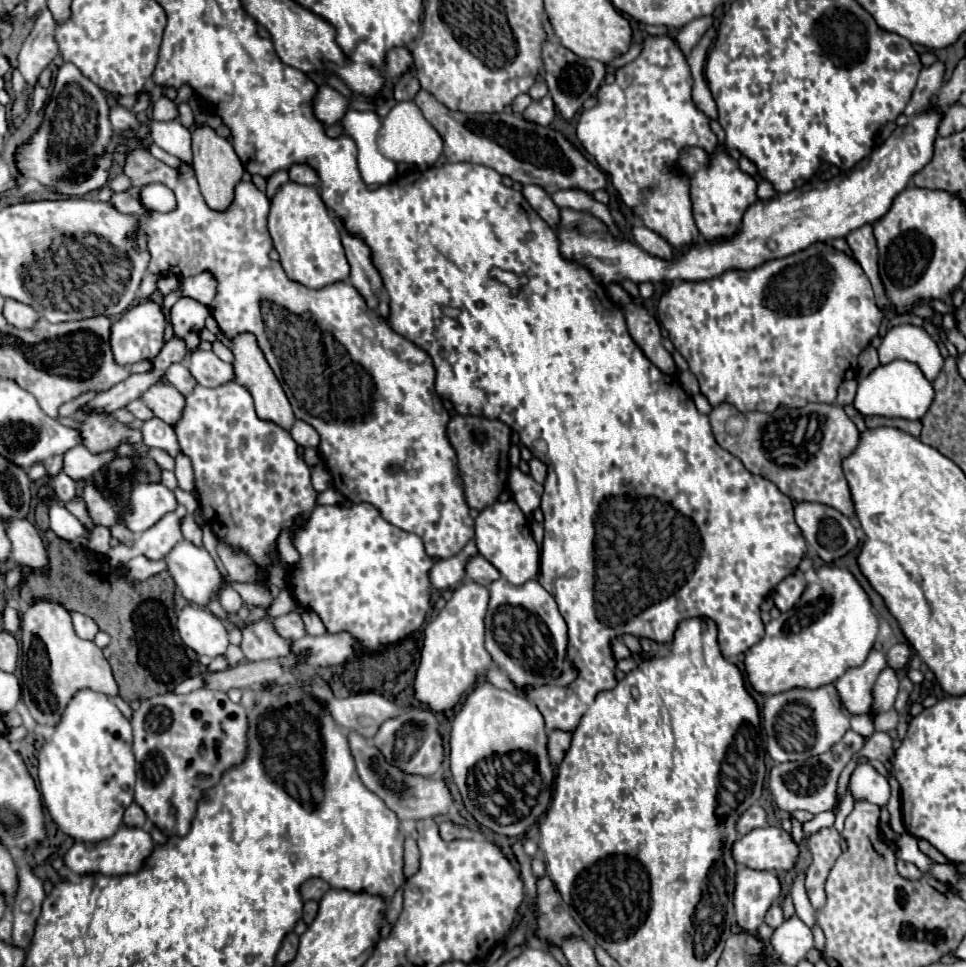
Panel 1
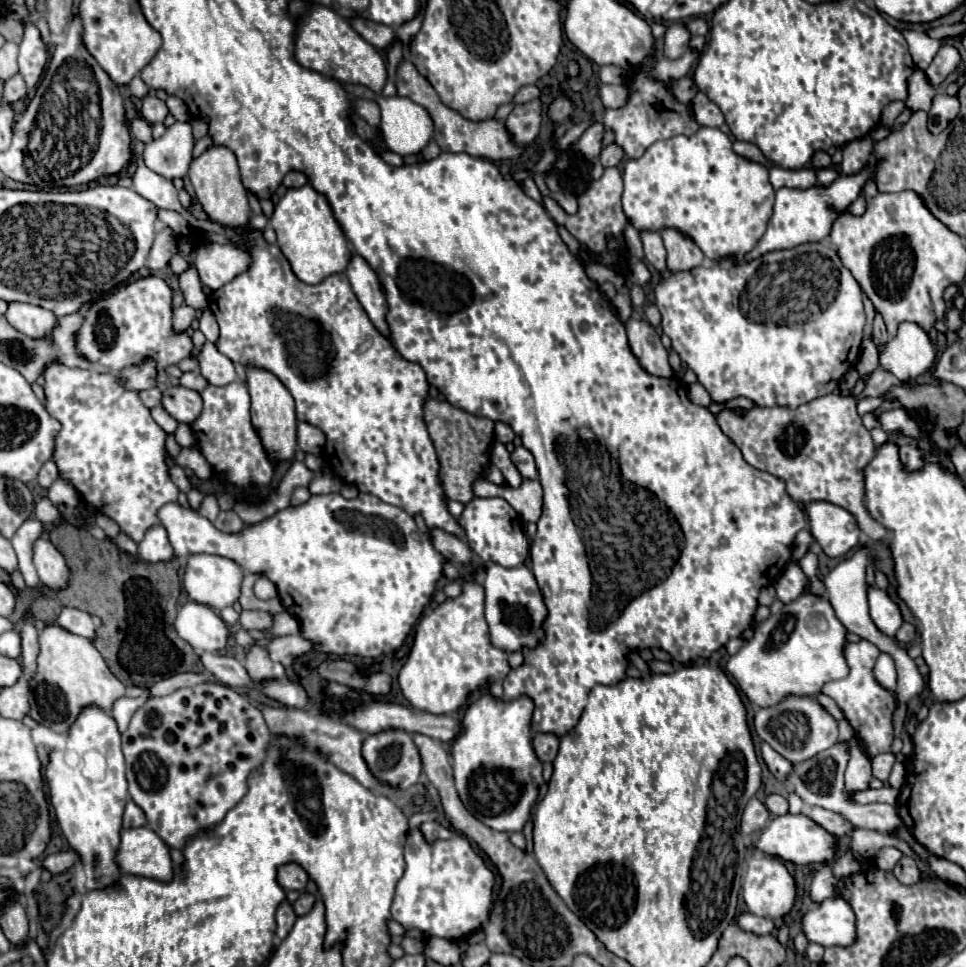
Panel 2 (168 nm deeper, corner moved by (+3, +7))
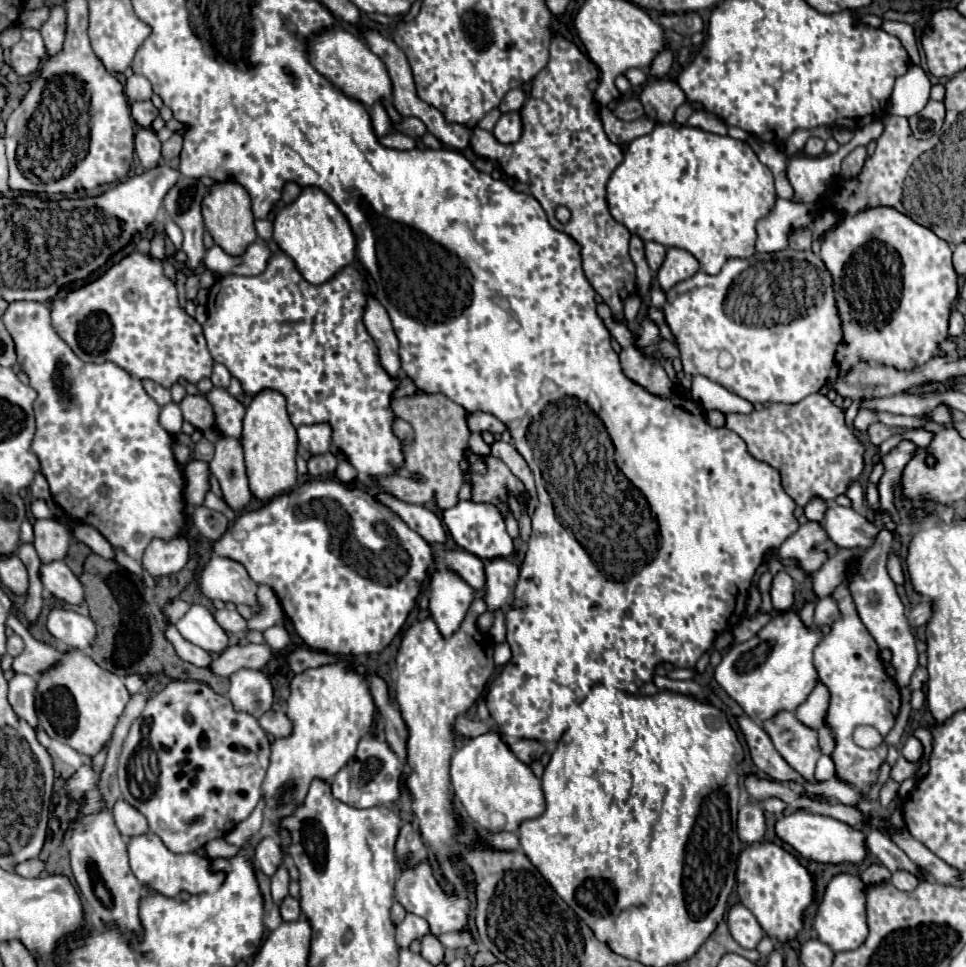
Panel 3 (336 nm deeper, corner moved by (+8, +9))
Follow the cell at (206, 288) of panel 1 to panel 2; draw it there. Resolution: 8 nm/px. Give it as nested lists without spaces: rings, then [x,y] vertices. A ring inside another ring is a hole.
[[[205,243],[199,247],[195,259],[201,283],[213,291],[223,287],[243,271],[247,271],[249,265],[251,265],[251,253],[237,245]]]

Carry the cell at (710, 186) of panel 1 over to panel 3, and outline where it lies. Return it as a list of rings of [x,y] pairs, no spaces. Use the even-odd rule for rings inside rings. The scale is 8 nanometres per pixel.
[[[656,125],[656,129],[652,133],[634,139],[628,145],[628,149],[624,151],[624,161],[616,167],[616,171],[612,173],[612,177],[608,181],[608,207],[616,221],[620,221],[630,233],[638,235],[642,241],[658,241],[660,245],[666,245],[666,247],[680,247],[680,249],[690,251],[698,259],[698,263],[704,267],[704,271],[710,275],[716,275],[730,257],[746,259],[746,257],[754,255],[756,221],[766,215],[766,209],[770,209],[770,205],[774,205],[774,197],[776,197],[774,175],[770,173],[770,169],[766,165],[760,163],[760,159],[756,157],[756,153],[750,149],[748,143],[732,139],[732,137],[720,137],[720,135],[714,135],[714,133],[696,129],[696,127],[678,127],[678,125]]]

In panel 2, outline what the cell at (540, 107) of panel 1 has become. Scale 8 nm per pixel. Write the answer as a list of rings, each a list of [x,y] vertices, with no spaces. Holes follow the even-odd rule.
[[[529,101],[525,105],[513,107],[511,115],[505,121],[507,131],[511,131],[511,139],[519,145],[531,143],[541,127],[541,101]]]

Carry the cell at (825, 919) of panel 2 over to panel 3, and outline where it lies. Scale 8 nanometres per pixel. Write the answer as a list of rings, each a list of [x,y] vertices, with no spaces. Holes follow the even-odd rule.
[[[836,875],[822,897],[822,903],[818,905],[816,917],[814,917],[814,931],[822,943],[826,943],[832,951],[850,951],[862,945],[866,939],[866,885],[860,881],[860,877],[854,875]]]

